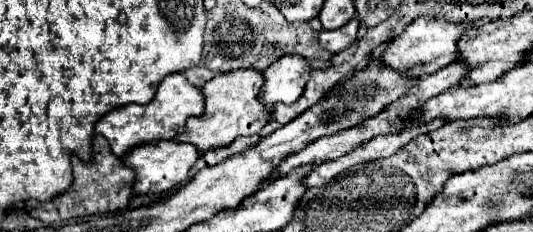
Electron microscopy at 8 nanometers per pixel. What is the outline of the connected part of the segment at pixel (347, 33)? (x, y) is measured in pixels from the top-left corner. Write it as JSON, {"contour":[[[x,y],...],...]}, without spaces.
{"contour":[[[352,18],[344,28],[338,30],[322,30],[320,32],[320,46],[332,54],[338,54],[346,48],[350,48],[358,40],[358,26],[360,22]]]}

